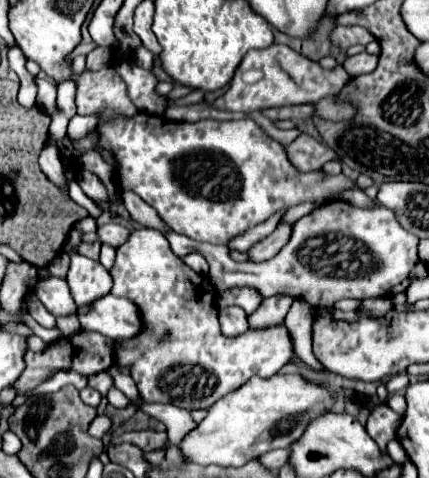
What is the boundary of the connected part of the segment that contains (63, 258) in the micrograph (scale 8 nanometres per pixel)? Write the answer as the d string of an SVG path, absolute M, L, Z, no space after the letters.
M61 253L48 266L50 274L65 279L70 266L70 256L67 253Z

